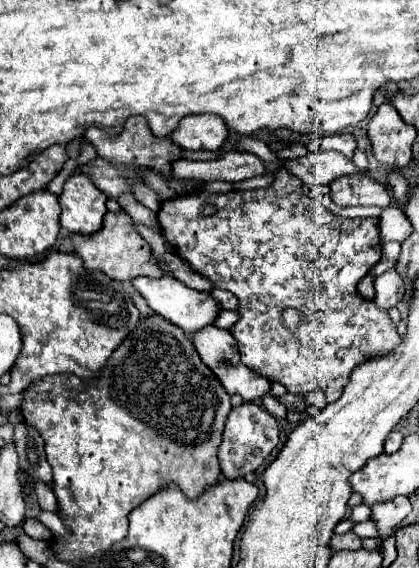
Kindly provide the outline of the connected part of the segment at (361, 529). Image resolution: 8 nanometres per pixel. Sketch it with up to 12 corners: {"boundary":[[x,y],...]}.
{"boundary":[[373,520],[353,526],[353,532],[361,538],[379,536]]}

